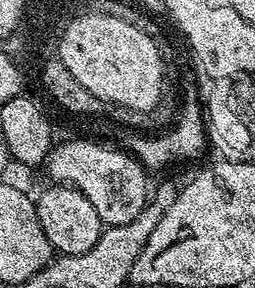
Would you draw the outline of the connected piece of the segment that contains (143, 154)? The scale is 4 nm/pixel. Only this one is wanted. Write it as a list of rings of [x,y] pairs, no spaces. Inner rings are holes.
[[[188,71],[183,77],[181,90],[181,108],[174,124],[162,131],[156,132],[120,132],[118,144],[131,156],[143,164],[148,174],[163,173],[166,169],[175,169],[186,161],[195,161],[203,152],[208,152],[207,118],[199,95],[199,78],[194,72]]]

